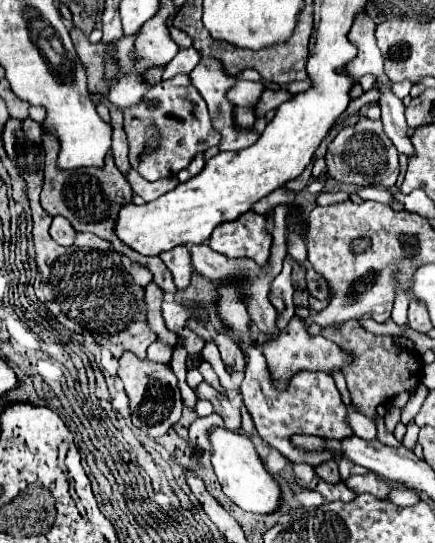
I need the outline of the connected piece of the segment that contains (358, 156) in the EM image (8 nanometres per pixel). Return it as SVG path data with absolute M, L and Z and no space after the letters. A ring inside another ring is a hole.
M360 117L356 125L346 125L338 131L338 135L328 143L326 153L326 175L350 185L384 185L392 187L398 179L398 151L390 143L388 135L382 129L382 121L372 121L368 117Z

